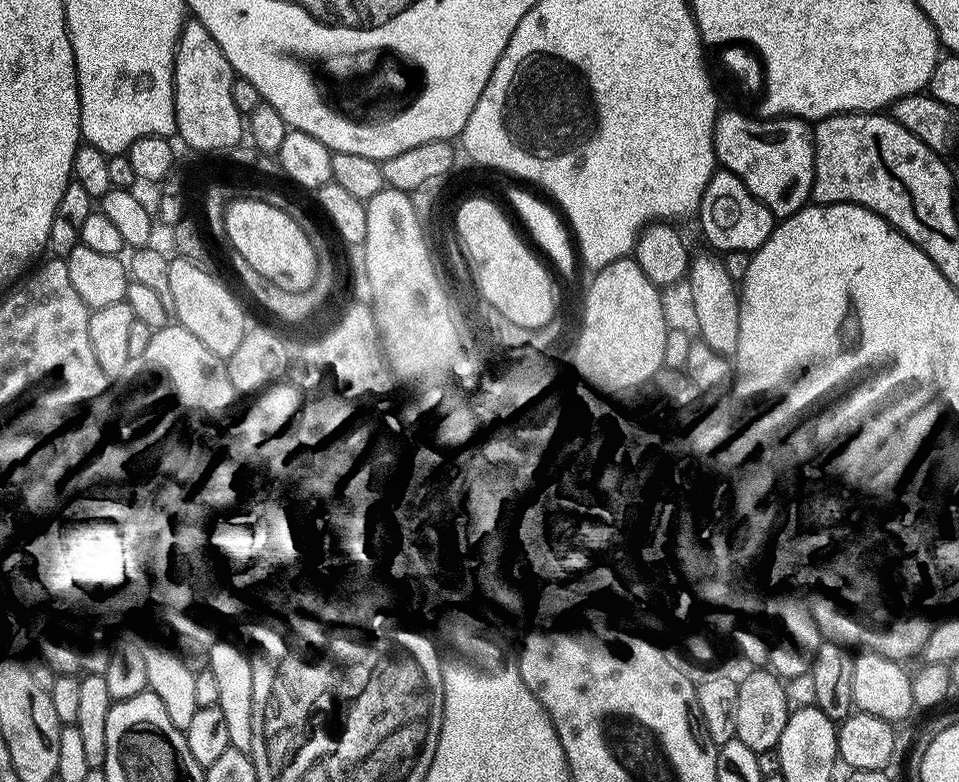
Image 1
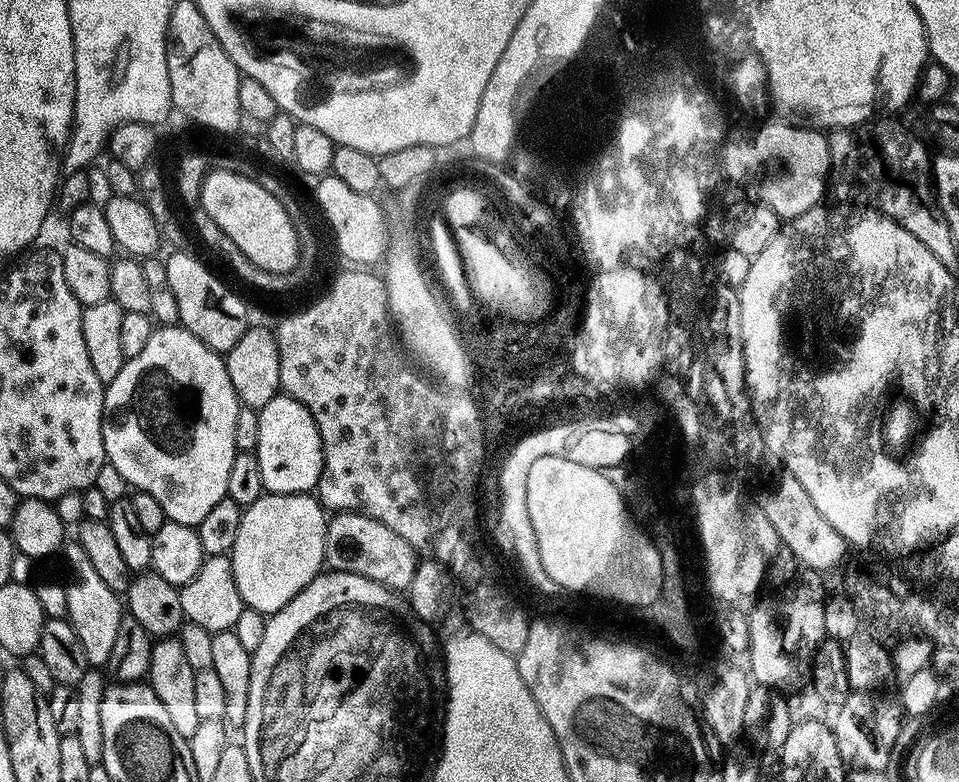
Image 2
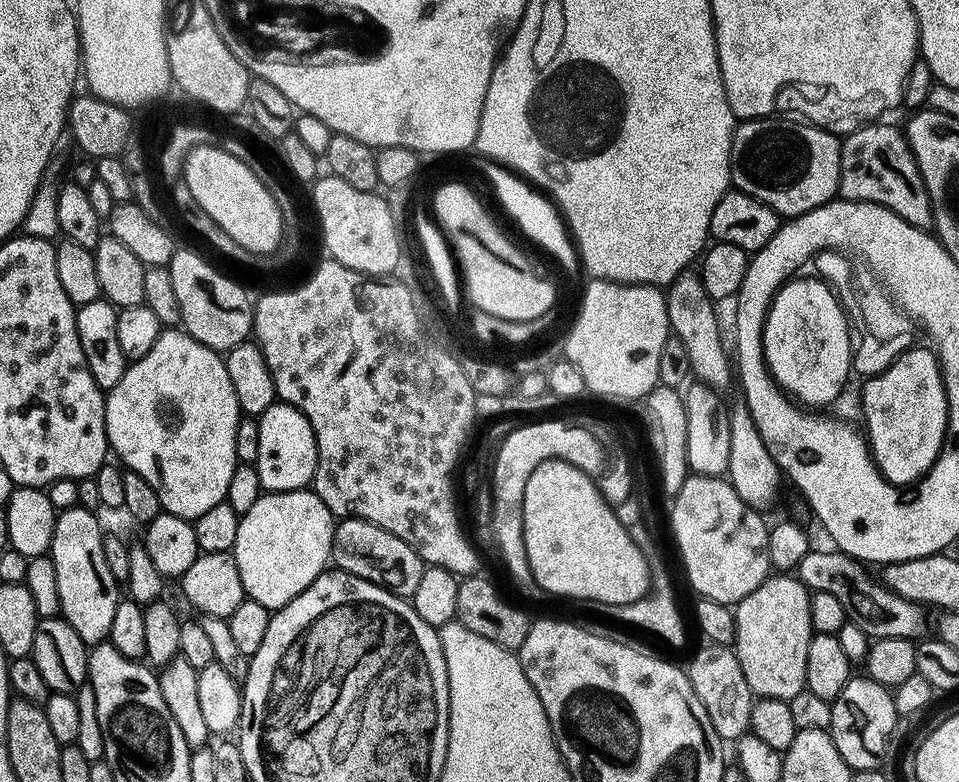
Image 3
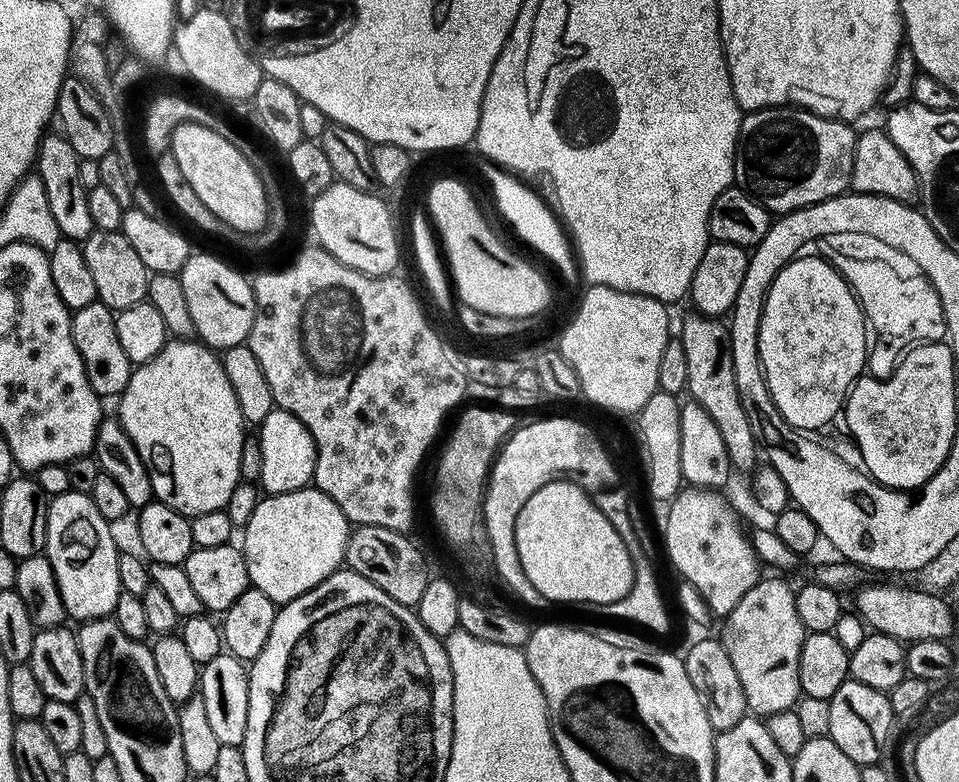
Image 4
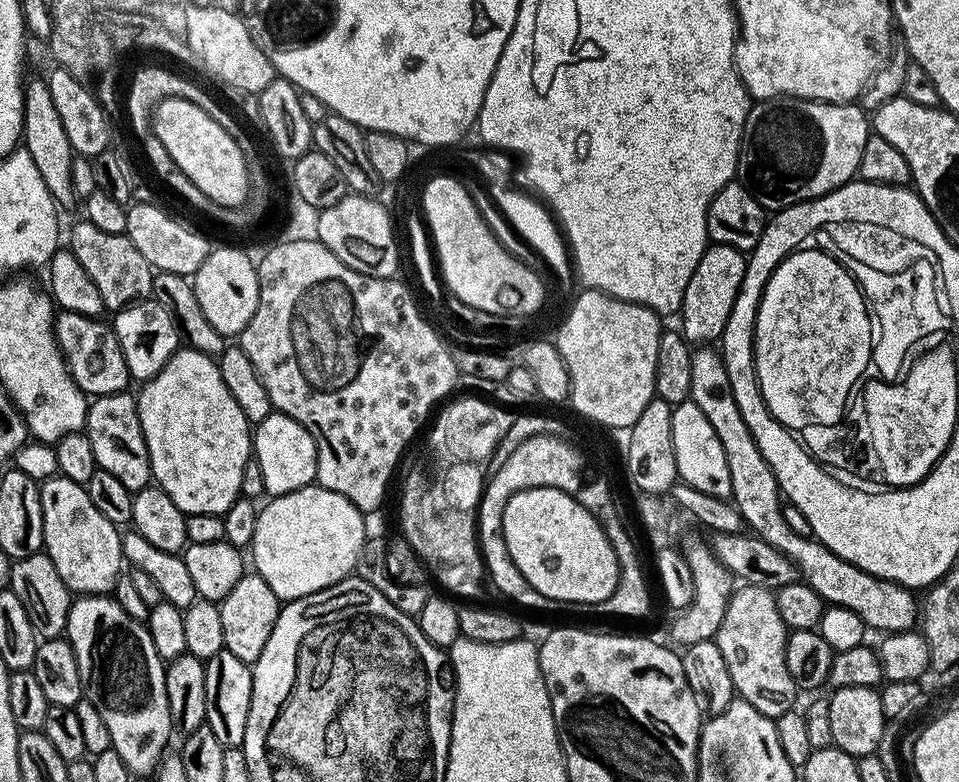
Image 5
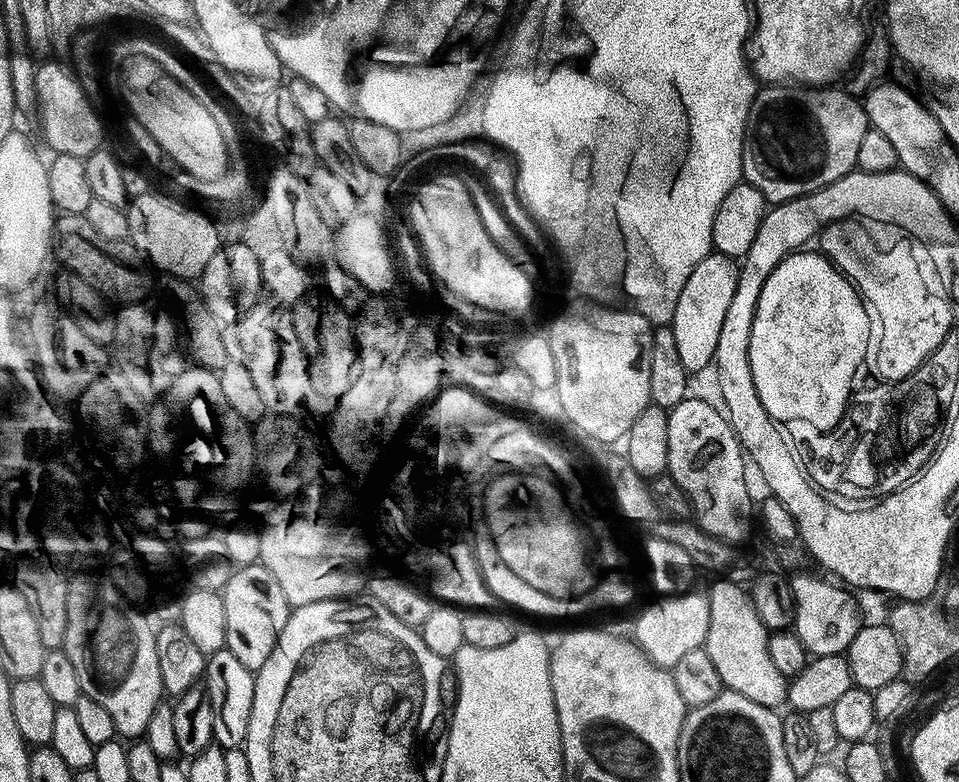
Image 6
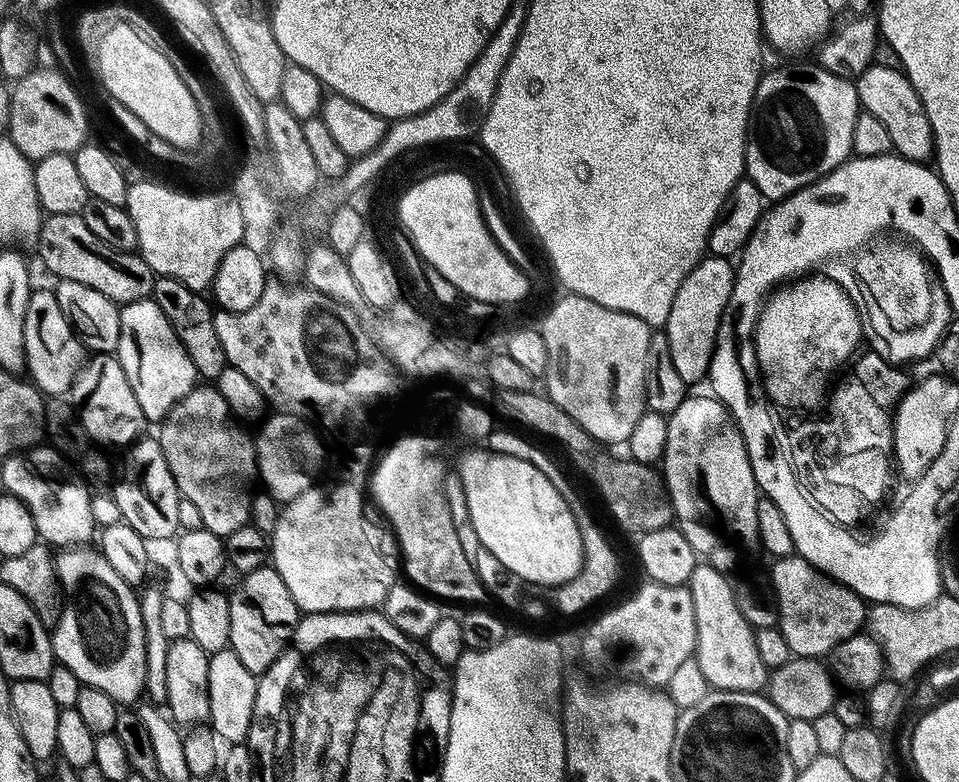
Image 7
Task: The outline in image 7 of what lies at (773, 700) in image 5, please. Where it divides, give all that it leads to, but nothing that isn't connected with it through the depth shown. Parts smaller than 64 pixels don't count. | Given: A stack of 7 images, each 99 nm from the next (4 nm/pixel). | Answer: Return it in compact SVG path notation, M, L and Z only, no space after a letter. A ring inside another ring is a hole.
M707 562L697 563L694 574L686 587L694 598L694 622L696 623L696 650L694 659L702 666L702 674L706 674L709 685L722 692L760 692L767 685L770 670L762 662L758 654L756 629L746 618L742 618L742 610L738 610L736 590L733 581L727 580L721 569Z

